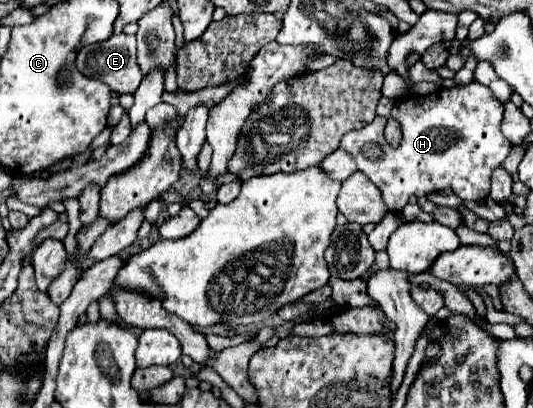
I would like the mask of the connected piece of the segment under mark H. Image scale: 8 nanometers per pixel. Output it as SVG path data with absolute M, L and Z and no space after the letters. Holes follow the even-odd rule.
M474 81L470 85L440 89L426 97L410 93L396 99L392 119L396 119L402 127L398 147L390 147L384 139L384 117L376 117L360 131L350 131L340 141L340 149L348 151L348 155L356 159L358 169L380 189L388 211L398 213L412 195L422 197L440 189L452 189L462 201L480 201L488 197L492 169L504 163L512 145L500 131L500 101L486 85ZM366 141L378 141L384 149L380 163L364 159L360 149Z

